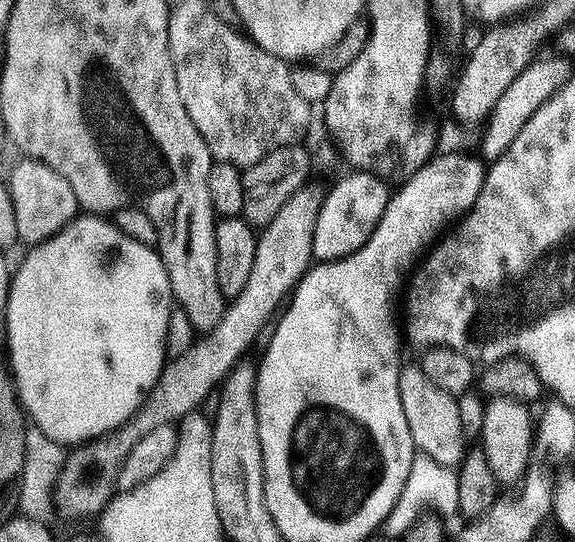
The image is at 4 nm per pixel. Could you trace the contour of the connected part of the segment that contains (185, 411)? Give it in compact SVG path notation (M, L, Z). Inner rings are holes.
M308 182L300 190L296 190L296 194L292 194L292 198L288 198L288 202L284 202L280 214L276 214L276 218L272 218L272 222L268 222L257 233L256 259L252 261L252 270L248 283L244 285L244 290L240 290L240 294L227 303L220 322L216 322L212 331L199 335L180 357L167 359L162 366L160 378L154 383L152 390L146 393L146 401L138 407L137 412L132 414L132 418L125 420L116 430L98 436L94 440L86 440L80 445L71 447L65 453L65 460L53 492L53 505L59 517L67 516L70 520L86 520L89 516L98 518L116 495L118 475L128 454L132 454L132 446L136 446L136 442L140 442L140 438L144 438L144 434L156 430L159 426L177 425L190 413L197 413L202 408L201 404L209 396L211 399L212 393L221 385L222 379L234 369L239 360L247 355L246 350L253 344L254 339L262 331L264 331L263 333L267 331L268 325L275 319L276 313L287 303L294 287L302 280L305 272L310 271L312 267L314 260L312 234L316 230L316 218L320 214L320 206L327 194L325 187L321 188L320 185L314 183Z

